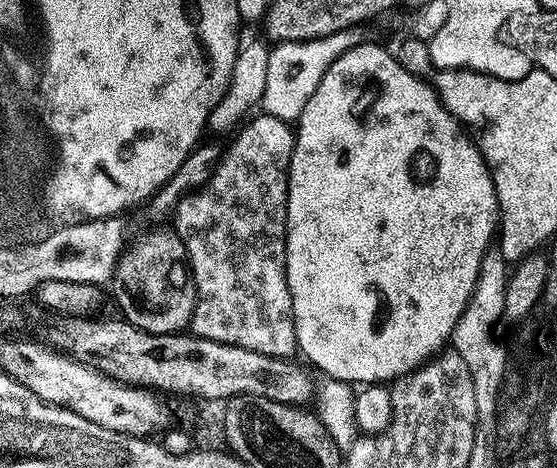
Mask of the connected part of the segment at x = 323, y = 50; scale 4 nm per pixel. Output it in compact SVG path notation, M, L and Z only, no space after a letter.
M346 28L321 39L280 41L269 52L267 64L267 87L261 103L264 115L295 122L303 114L303 106L322 81L323 74L342 53L362 43L360 29Z

